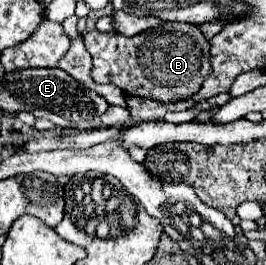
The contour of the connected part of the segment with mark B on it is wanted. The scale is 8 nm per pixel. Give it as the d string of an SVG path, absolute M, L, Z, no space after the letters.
M166 22L154 30L126 38L122 34L104 34L90 30L84 34L84 46L92 56L92 80L116 84L126 94L152 98L164 104L192 98L202 80L210 74L210 44L200 28L184 22Z

